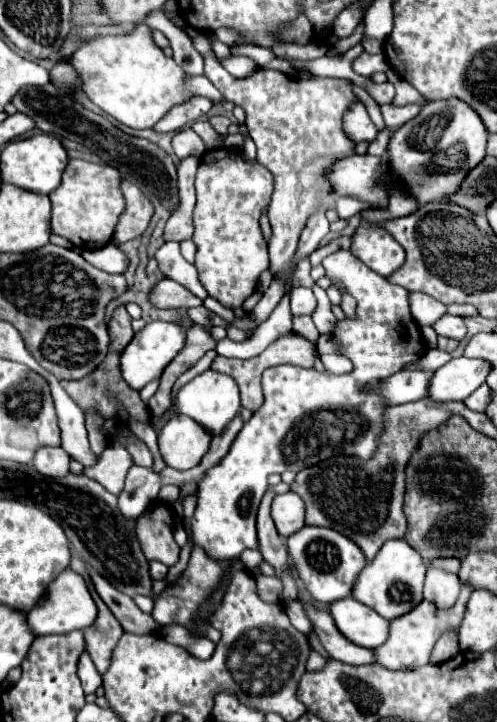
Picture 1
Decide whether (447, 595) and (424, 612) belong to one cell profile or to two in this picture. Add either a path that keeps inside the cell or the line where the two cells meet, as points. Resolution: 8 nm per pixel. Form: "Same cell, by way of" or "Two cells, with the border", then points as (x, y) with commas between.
Two cells, with the border (423, 599), (435, 604), (435, 607), (440, 610), (452, 609), (452, 606), (460, 597), (461, 585)

